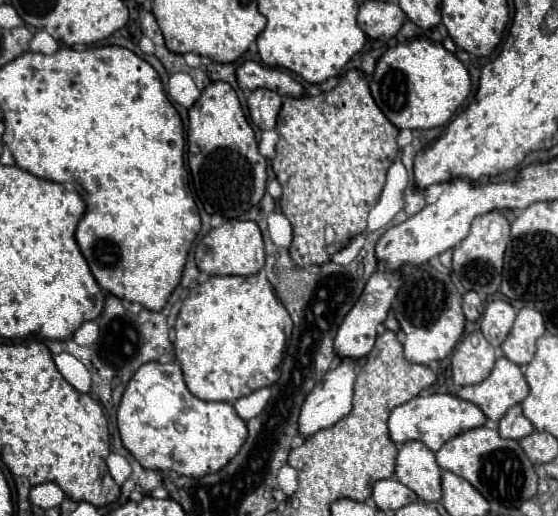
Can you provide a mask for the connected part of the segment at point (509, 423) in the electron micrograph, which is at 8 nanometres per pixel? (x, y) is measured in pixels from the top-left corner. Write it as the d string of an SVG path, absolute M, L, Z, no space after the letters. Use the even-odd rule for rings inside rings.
M513 406L507 410L507 414L499 420L499 434L503 438L513 438L513 440L521 440L523 436L529 436L533 432L533 424L523 416L521 406Z

